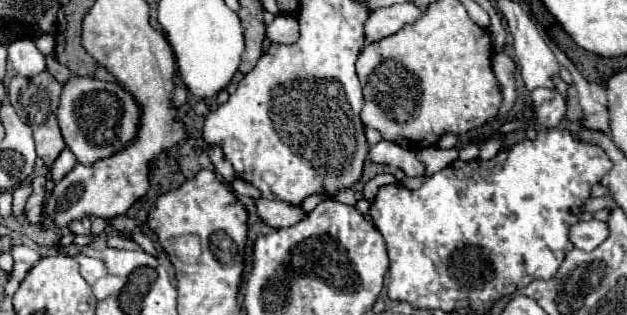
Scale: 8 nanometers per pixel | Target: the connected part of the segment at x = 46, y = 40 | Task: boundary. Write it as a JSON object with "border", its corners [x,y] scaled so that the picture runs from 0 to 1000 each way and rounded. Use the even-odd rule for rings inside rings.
{"border":[[[81,102],[69,108],[65,121],[56,127],[56,140],[59,140],[59,152],[62,152],[65,171],[78,178],[78,171],[85,171],[85,159],[88,159],[88,108],[81,108]]]}

